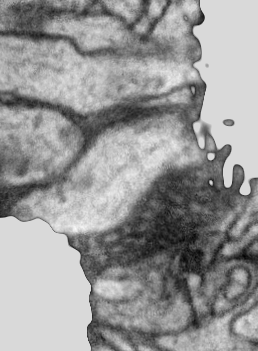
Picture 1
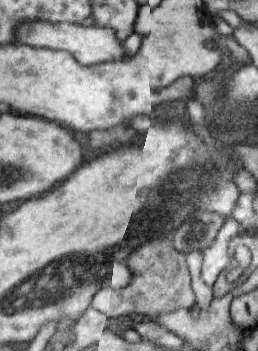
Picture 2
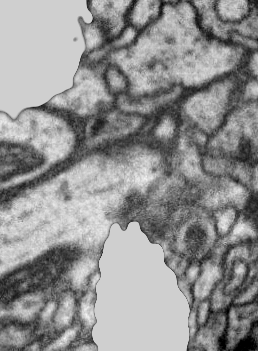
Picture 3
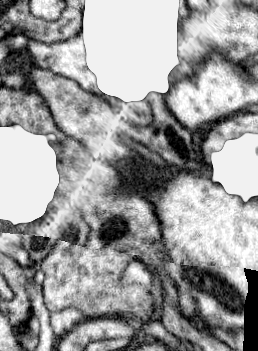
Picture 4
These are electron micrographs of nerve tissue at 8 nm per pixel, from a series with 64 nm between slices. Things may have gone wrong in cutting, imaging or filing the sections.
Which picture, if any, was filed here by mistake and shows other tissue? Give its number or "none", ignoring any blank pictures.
none

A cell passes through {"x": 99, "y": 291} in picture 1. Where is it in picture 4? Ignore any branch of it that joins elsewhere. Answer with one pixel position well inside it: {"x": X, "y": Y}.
{"x": 137, "y": 273}

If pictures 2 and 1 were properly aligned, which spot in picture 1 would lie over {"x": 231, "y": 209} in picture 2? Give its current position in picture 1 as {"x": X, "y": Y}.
{"x": 227, "y": 231}

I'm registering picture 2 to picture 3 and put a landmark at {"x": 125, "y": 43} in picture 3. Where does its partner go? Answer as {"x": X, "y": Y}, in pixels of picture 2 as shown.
{"x": 123, "y": 56}

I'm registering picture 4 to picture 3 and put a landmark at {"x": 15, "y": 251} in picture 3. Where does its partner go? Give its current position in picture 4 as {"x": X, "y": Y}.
{"x": 249, "y": 259}

